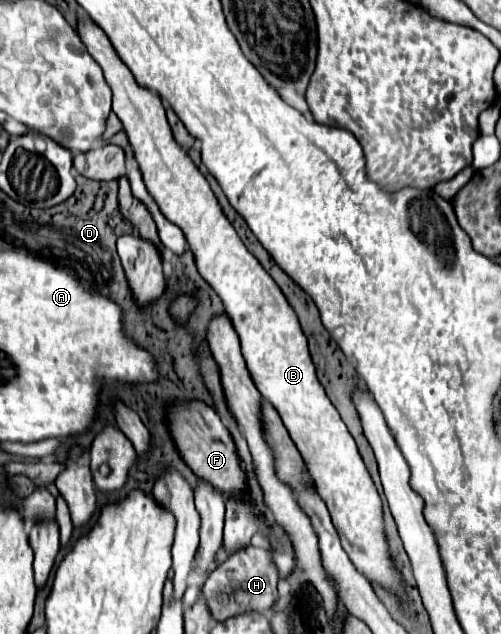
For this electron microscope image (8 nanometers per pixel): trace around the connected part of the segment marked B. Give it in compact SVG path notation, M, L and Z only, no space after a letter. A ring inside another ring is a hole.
M81 19L79 35L89 55L101 65L103 75L113 91L113 111L121 119L135 151L147 191L157 201L161 213L171 223L181 227L195 255L201 277L221 297L225 313L241 339L241 351L247 361L247 369L263 399L273 403L291 439L301 451L317 485L319 497L325 501L331 513L345 553L359 573L363 573L373 585L383 585L383 589L387 589L403 607L407 607L407 583L403 581L389 549L381 497L359 455L355 439L347 431L337 409L327 399L325 389L321 389L321 383L315 377L315 365L307 349L307 337L301 331L293 307L285 299L283 291L275 285L271 275L245 249L233 225L223 215L207 179L195 167L187 151L175 141L161 97L135 81L129 67L121 61L121 57L117 57L103 29L87 19Z

